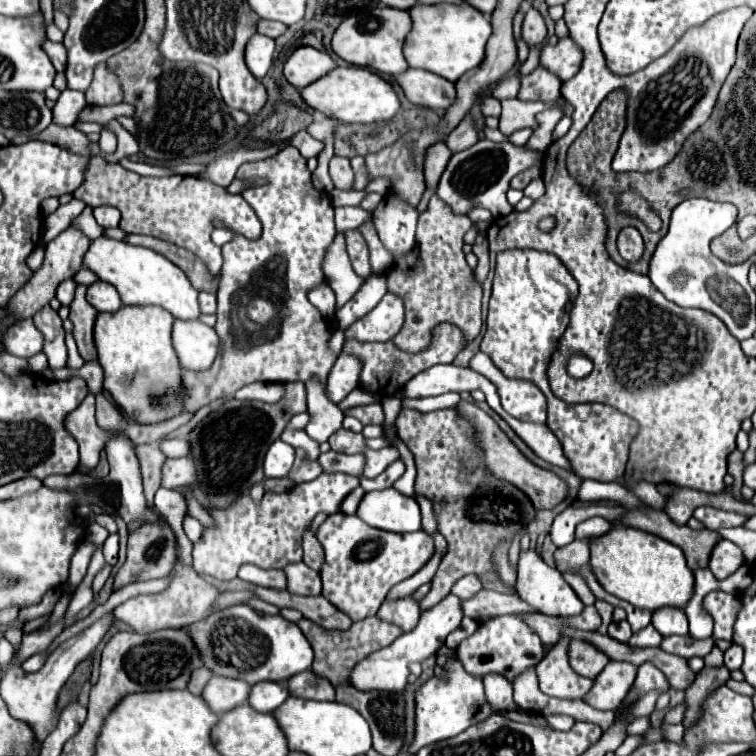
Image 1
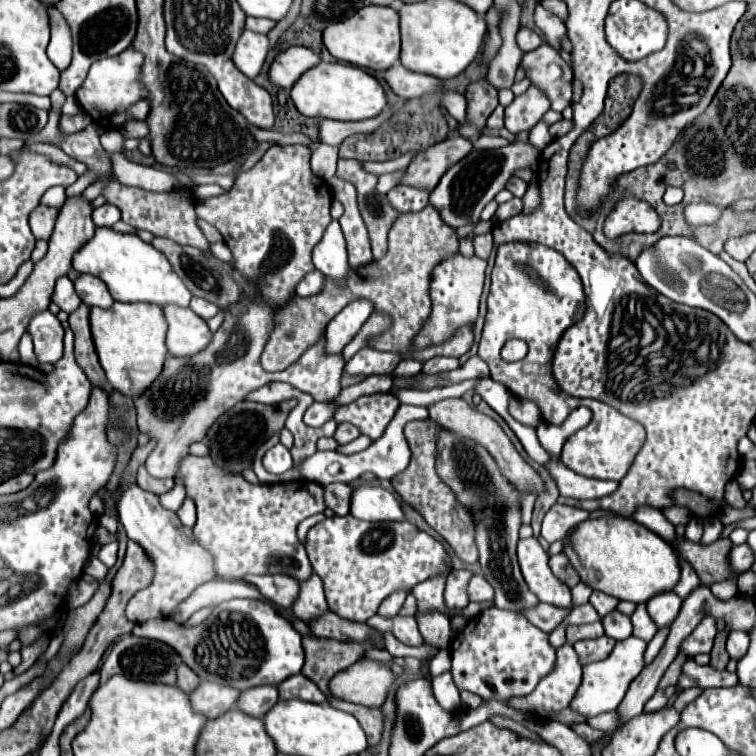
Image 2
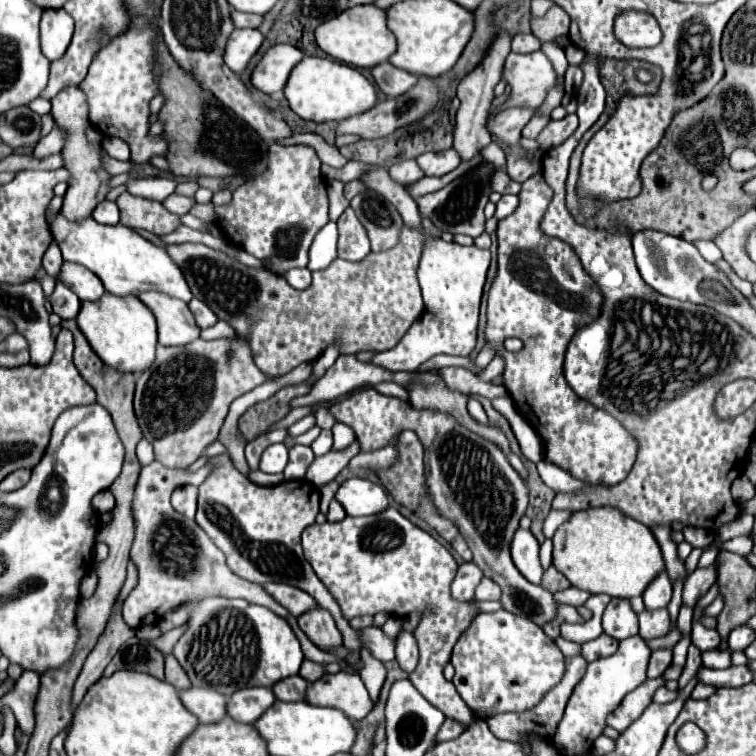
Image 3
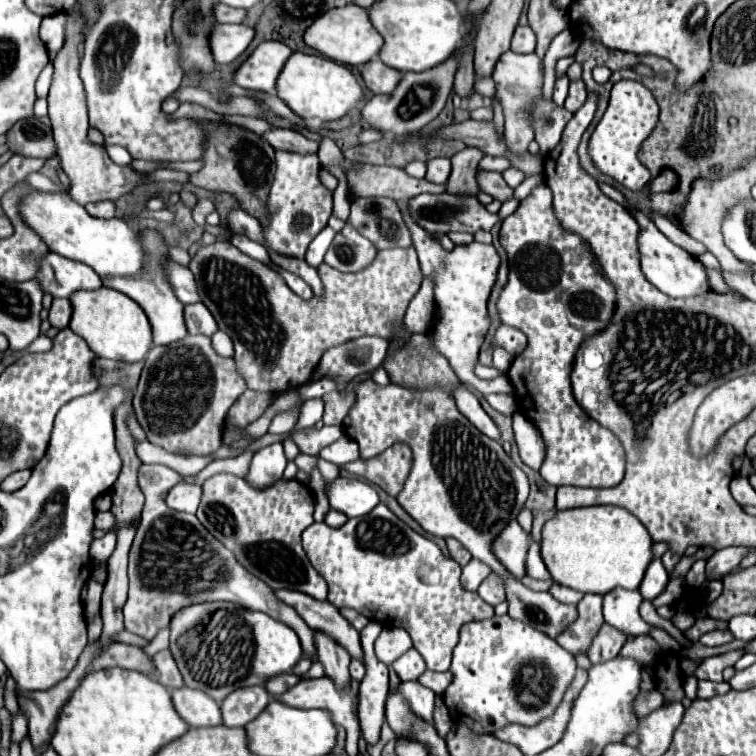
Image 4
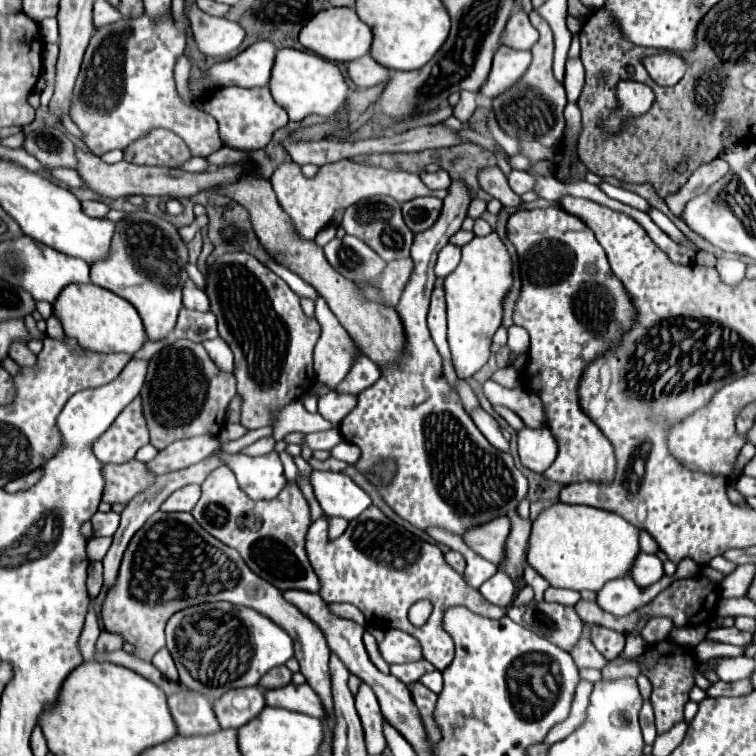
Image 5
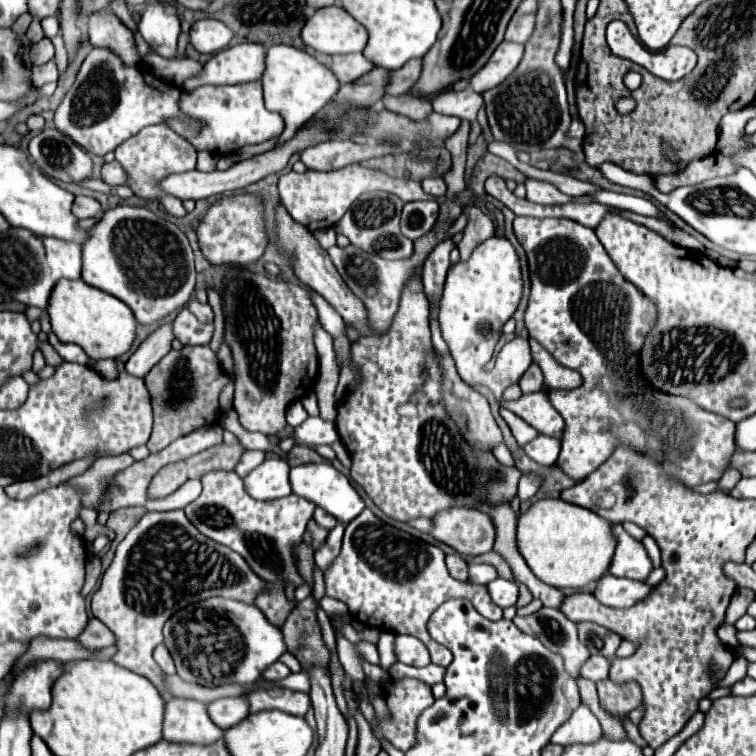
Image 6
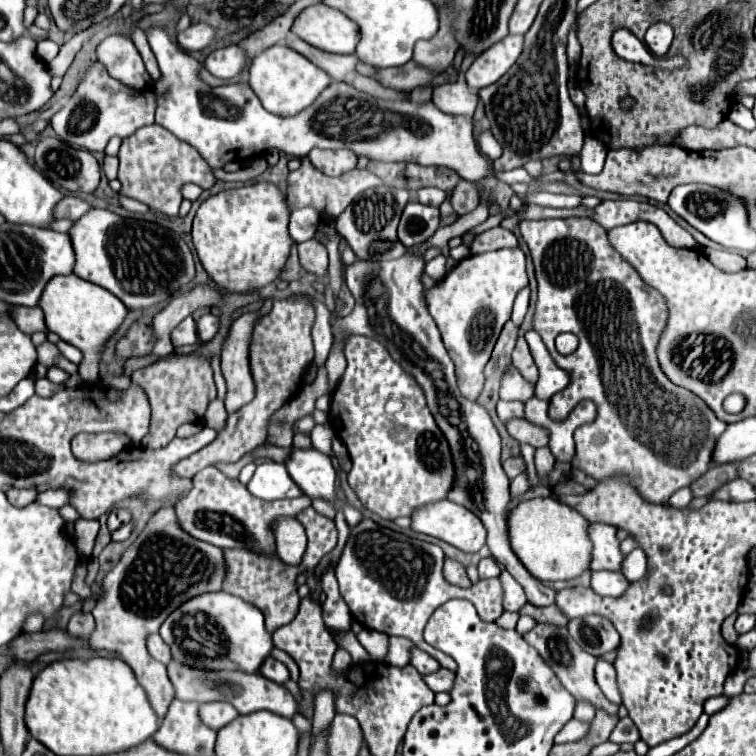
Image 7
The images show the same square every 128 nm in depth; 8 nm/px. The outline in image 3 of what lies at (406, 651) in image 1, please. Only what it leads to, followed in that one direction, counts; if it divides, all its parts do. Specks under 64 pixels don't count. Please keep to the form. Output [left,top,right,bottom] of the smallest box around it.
[308,562,484,720]

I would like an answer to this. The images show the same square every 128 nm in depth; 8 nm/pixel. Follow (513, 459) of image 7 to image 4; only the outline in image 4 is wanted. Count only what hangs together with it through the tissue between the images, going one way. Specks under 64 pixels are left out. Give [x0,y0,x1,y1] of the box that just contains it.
[454,384,500,440]

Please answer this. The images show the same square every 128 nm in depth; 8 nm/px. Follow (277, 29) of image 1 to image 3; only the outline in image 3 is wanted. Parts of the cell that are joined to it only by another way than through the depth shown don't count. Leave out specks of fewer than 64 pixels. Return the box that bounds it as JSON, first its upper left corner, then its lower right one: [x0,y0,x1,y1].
[232,10,262,28]

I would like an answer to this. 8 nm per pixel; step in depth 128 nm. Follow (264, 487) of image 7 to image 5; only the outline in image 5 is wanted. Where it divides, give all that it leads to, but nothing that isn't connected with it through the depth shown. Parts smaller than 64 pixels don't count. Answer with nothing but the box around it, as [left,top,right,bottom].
[214,450,286,500]

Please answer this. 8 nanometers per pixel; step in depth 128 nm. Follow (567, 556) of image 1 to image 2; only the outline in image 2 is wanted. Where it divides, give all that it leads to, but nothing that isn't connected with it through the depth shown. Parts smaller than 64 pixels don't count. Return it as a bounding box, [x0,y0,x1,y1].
[550,554,580,588]

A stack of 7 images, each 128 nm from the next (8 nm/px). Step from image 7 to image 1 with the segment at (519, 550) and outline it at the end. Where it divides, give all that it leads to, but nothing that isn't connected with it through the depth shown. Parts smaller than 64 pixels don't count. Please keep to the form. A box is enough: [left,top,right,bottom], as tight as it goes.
[590,526,694,610]

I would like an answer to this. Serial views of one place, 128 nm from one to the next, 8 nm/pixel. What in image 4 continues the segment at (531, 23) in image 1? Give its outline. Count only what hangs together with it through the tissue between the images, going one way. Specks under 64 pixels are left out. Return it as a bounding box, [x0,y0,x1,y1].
[510,26,536,54]

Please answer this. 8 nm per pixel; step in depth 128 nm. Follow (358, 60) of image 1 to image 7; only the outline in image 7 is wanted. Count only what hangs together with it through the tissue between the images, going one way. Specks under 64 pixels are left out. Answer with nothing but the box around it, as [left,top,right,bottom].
[292,4,360,54]

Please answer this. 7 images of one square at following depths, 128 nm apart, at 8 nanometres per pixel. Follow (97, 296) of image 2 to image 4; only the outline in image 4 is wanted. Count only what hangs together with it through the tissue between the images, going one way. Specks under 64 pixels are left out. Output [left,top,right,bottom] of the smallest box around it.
[34,252,102,298]

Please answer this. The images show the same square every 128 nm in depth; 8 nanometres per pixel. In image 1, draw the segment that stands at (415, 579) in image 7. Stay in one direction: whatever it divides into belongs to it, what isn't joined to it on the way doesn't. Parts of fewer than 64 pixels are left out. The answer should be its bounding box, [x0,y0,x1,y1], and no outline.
[316,512,434,622]

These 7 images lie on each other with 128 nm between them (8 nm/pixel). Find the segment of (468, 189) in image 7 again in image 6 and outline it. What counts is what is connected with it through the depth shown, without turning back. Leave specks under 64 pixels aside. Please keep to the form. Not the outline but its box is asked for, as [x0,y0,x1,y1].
[458,204,494,260]

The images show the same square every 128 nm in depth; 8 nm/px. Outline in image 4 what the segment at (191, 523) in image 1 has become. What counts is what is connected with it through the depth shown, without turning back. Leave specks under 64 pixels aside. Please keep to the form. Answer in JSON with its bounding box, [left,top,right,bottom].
[166,484,202,514]

